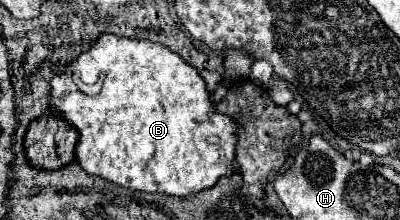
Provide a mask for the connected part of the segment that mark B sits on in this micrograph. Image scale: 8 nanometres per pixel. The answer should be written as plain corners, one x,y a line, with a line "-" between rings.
100,34
96,42
104,42
104,88
100,90
100,94
88,96
78,90
70,72
52,78
50,108
56,112
48,108
42,116
32,120
24,138
26,156
32,166
52,170
66,166
74,160
76,148
76,160
86,172
130,190
170,196
190,196
202,192
206,188
212,188
222,176
234,174
232,164
236,160
236,132
240,124
236,124
236,120
232,120
230,116
216,112
206,82
194,66
184,62
184,58
176,56
166,46
154,44
150,40

